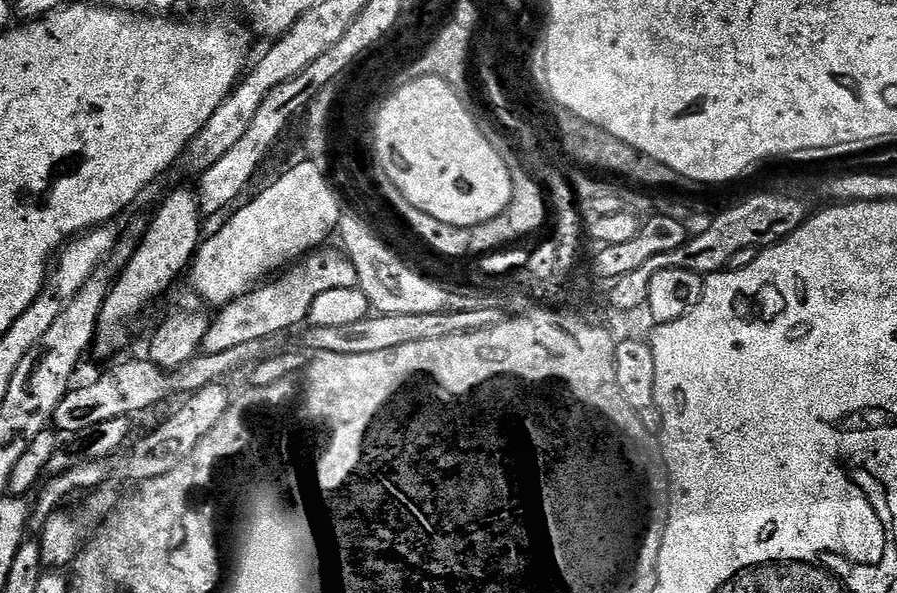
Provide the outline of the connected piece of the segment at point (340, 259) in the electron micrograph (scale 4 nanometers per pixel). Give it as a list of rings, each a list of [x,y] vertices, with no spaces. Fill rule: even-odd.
[[[328,250],[309,252],[303,260],[281,271],[275,278],[261,283],[242,298],[217,311],[220,313],[215,313],[208,330],[203,333],[203,351],[207,354],[222,354],[222,350],[242,346],[242,342],[279,337],[279,332],[288,332],[307,321],[310,306],[314,306],[314,298],[318,298],[318,294],[326,290],[357,287],[358,271],[345,253],[340,250],[324,251]]]

